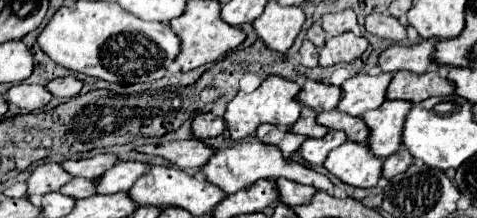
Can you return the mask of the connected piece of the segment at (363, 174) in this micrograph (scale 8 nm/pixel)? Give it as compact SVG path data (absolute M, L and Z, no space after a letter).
M345 142L325 158L323 166L349 186L373 188L381 178L383 162L375 158L367 146Z

